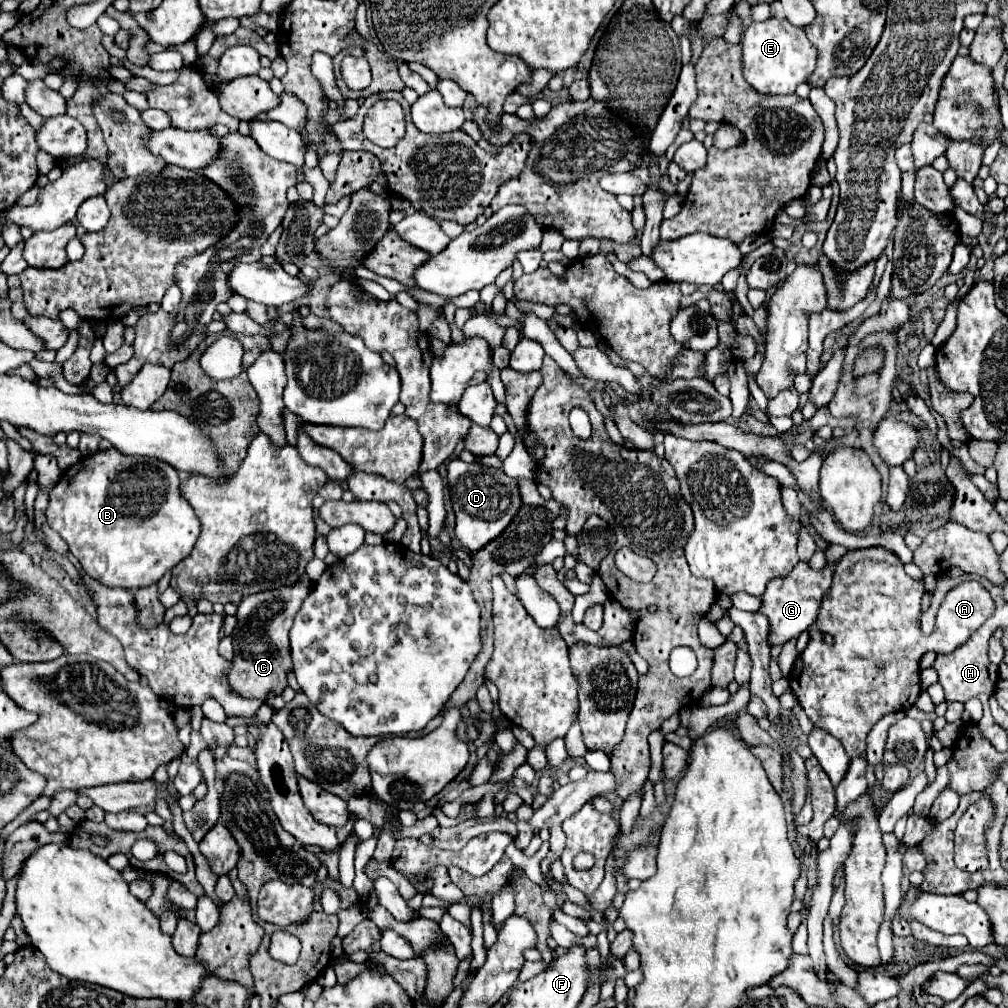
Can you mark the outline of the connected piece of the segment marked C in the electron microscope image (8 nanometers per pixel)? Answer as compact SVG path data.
M298 580L294 586L282 586L278 590L266 590L266 592L258 592L252 596L244 596L238 604L238 626L234 632L234 666L230 670L230 686L246 696L246 698L258 698L258 700L266 700L266 694L272 690L276 694L280 694L286 688L286 674L292 670L292 662L290 662L290 644L288 644L288 630L292 626L294 614L300 610L300 604L304 602L304 598L310 594L312 590L312 582L310 580Z

